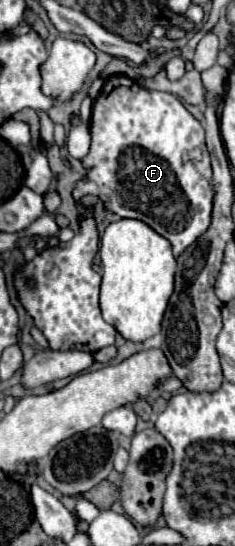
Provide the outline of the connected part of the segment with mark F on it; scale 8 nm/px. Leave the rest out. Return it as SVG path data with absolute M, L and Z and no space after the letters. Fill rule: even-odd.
M113 75L107 79L107 83L103 85L99 97L95 99L93 105L93 113L91 113L91 151L87 157L83 157L83 165L87 169L87 179L79 181L75 187L75 199L81 199L83 195L97 195L105 201L105 207L111 209L113 213L117 213L119 217L131 217L131 219L139 219L143 223L147 223L149 227L153 227L159 235L163 235L165 239L171 241L173 245L173 255L179 257L179 253L183 253L199 235L203 235L211 223L211 201L213 201L213 189L211 189L211 163L209 163L209 153L205 147L205 129L203 125L179 103L179 99L175 99L175 95L171 93L163 93L163 91L149 91L137 85L137 81L125 77L125 75Z

